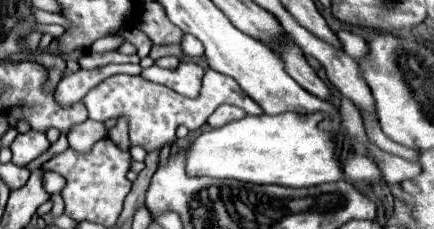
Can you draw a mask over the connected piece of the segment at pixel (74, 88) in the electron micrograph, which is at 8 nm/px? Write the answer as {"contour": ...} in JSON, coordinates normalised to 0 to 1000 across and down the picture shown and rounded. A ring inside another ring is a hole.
{"contour":[[[244,279],[244,288],[217,297],[217,306],[180,306],[171,323],[147,332],[134,358],[124,428],[138,463],[161,472],[175,445],[184,445],[207,402],[207,384],[217,384],[221,367],[230,367],[249,332],[263,332],[263,323],[323,323],[323,314],[327,314],[323,279]]]}

